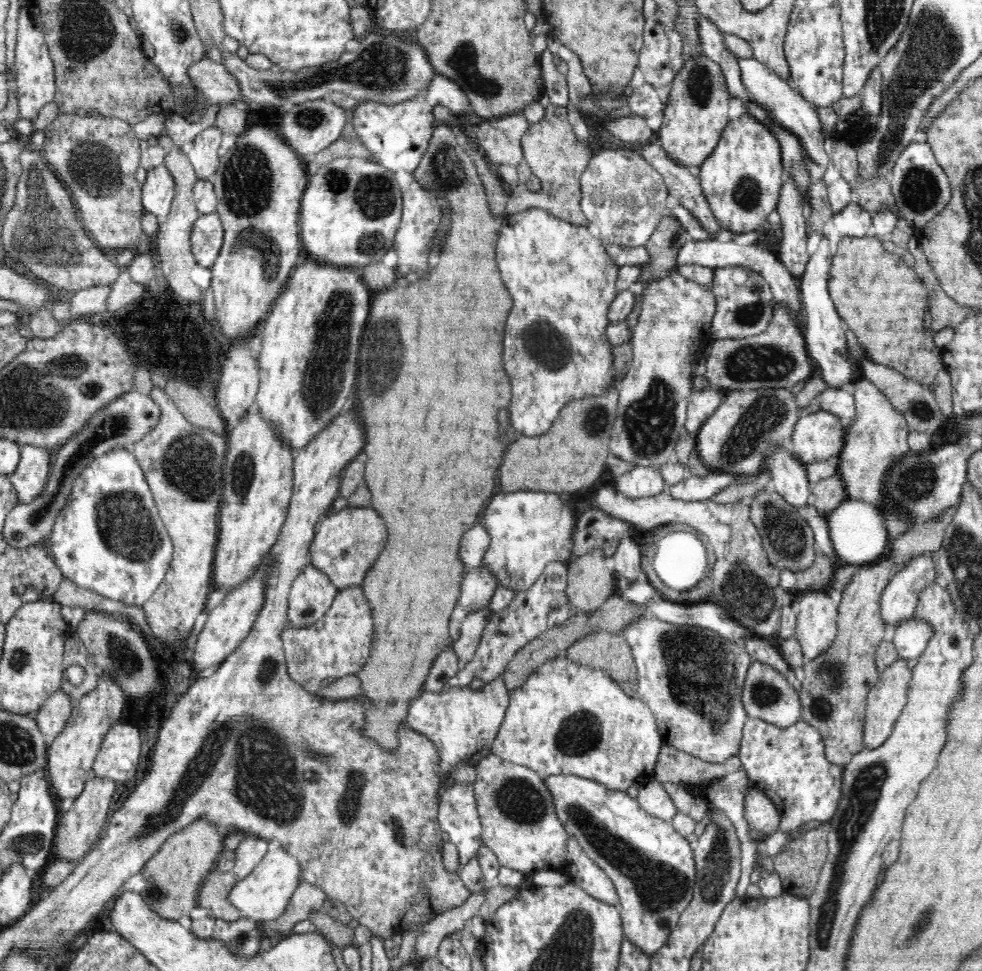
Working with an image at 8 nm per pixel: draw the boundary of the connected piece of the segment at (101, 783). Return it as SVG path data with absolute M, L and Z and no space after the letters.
M94 776L86 780L82 794L74 799L70 809L66 810L67 813L60 815L57 820L53 840L53 853L56 854L56 858L79 862L92 849L108 824L112 798L117 797L120 789L121 785L108 778Z

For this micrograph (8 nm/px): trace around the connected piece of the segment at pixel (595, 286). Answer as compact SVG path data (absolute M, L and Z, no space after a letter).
M530 208L506 215L496 248L502 280L514 298L504 334L504 362L512 387L509 418L521 436L544 436L567 403L602 397L615 380L606 328L611 323L608 308L616 298L619 266L612 261L603 240L594 237L588 226L566 222L545 209Z

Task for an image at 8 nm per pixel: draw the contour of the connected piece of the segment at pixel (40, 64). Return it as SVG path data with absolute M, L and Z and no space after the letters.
M25 6L20 7L19 10L15 49L17 101L20 116L33 121L38 116L42 106L54 101L55 74L54 64L48 51L48 45L44 40L44 35Z

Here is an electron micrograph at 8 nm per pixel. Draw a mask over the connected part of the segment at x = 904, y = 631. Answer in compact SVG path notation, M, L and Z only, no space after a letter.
M906 619L895 626L893 645L900 659L910 660L920 656L932 638L932 627L924 619Z

